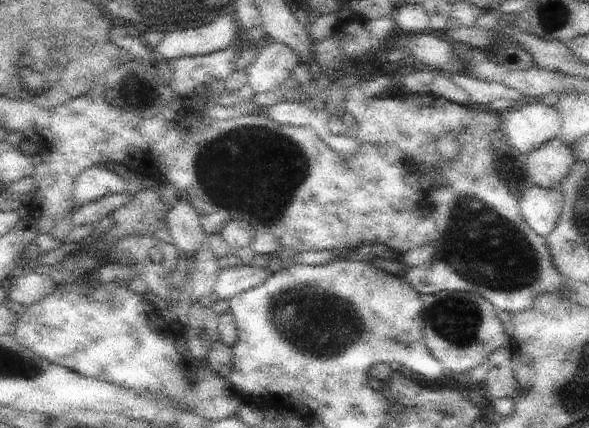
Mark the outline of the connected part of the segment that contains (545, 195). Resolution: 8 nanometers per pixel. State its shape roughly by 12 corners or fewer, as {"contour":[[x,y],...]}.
{"contour":[[530,186],[519,200],[528,226],[547,238],[560,222],[563,189]]}

